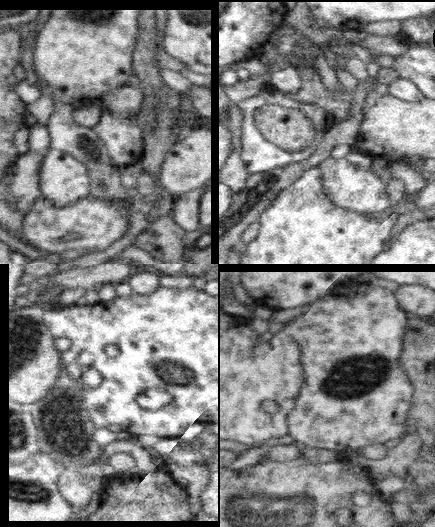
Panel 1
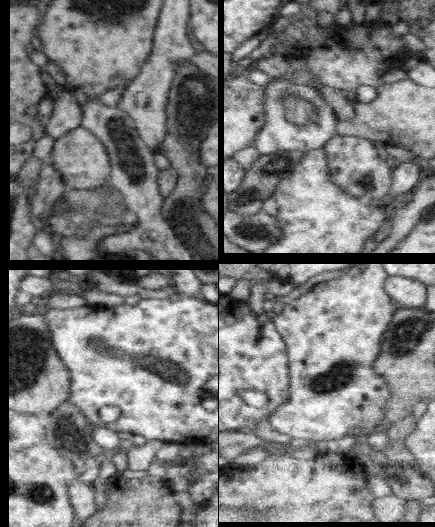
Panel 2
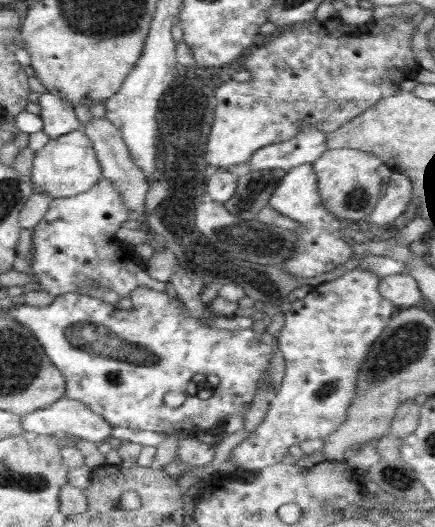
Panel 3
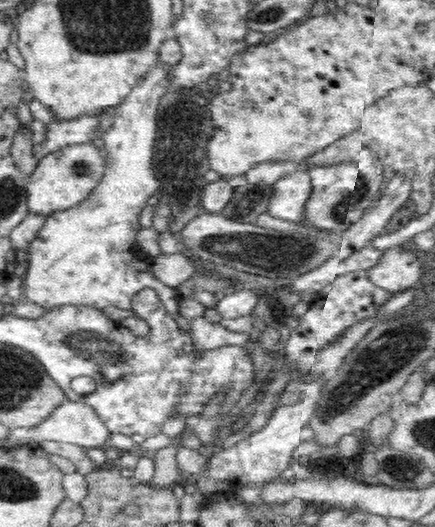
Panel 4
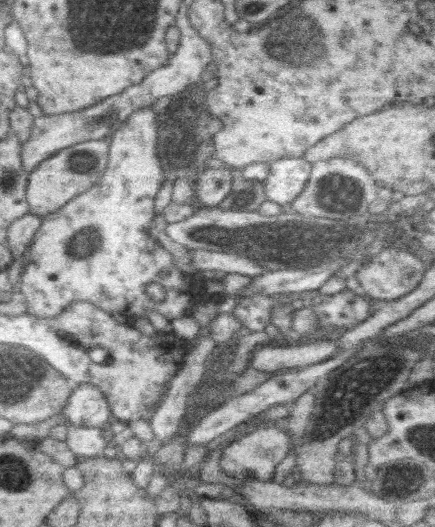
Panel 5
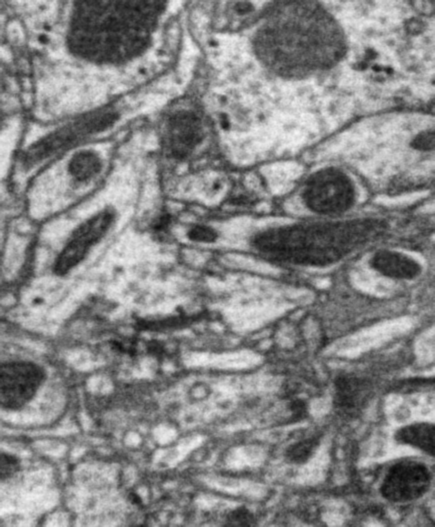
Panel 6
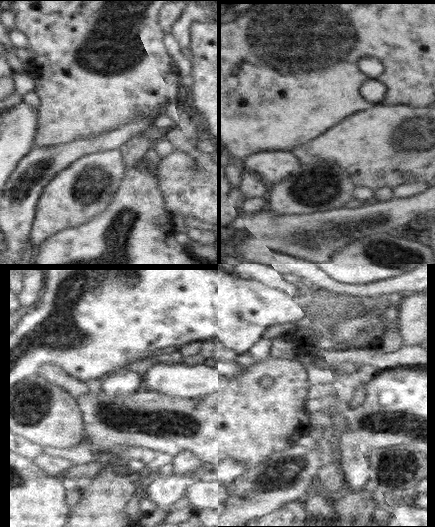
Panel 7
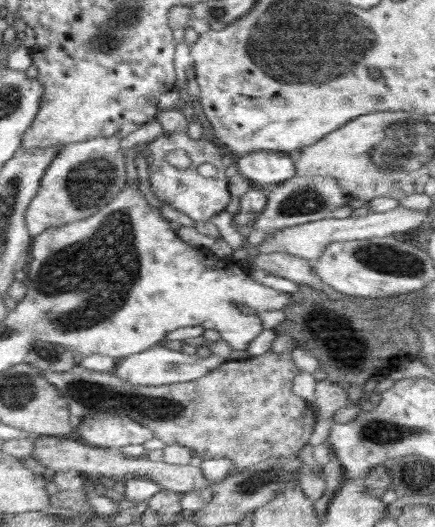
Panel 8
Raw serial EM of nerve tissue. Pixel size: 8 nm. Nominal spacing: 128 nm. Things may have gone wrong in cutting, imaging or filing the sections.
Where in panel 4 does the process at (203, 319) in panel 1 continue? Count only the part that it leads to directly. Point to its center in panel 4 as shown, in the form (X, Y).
(141, 383)

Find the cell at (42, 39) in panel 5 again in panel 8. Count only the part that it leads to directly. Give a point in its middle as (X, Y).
(104, 51)

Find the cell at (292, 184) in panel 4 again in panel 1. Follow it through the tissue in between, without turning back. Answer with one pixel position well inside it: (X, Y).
(306, 245)

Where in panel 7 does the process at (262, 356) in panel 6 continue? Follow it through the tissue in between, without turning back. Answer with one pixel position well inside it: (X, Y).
(185, 381)

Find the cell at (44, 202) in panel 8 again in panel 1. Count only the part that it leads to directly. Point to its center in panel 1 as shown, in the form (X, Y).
(64, 181)

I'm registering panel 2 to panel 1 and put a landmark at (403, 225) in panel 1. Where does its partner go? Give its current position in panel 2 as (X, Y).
(400, 220)

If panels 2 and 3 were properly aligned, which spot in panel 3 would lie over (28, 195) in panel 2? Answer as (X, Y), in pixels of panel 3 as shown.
(19, 199)

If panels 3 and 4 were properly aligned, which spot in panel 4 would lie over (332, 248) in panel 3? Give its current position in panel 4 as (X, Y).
(330, 258)

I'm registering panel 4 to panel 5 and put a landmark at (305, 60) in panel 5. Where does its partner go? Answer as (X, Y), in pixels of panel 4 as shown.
(303, 70)

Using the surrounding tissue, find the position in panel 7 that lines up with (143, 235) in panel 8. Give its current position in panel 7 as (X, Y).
(147, 246)

